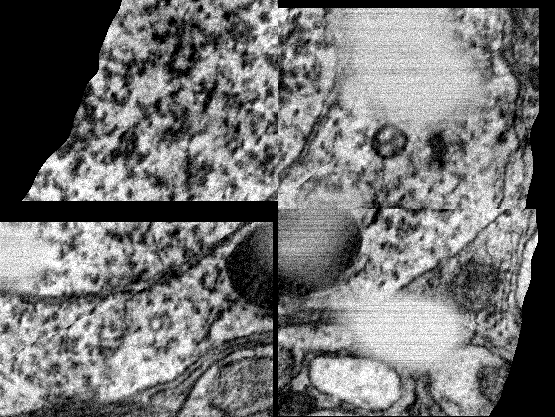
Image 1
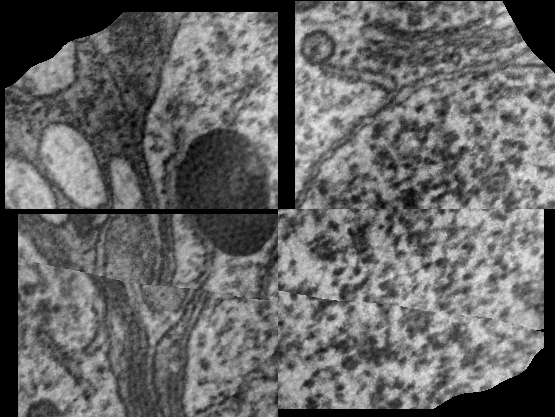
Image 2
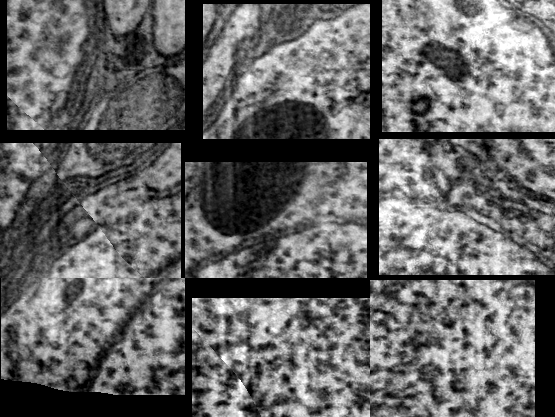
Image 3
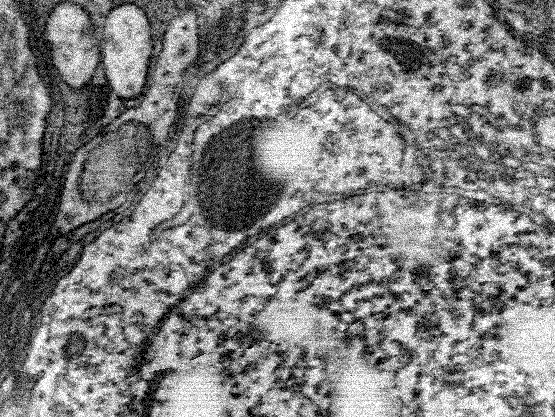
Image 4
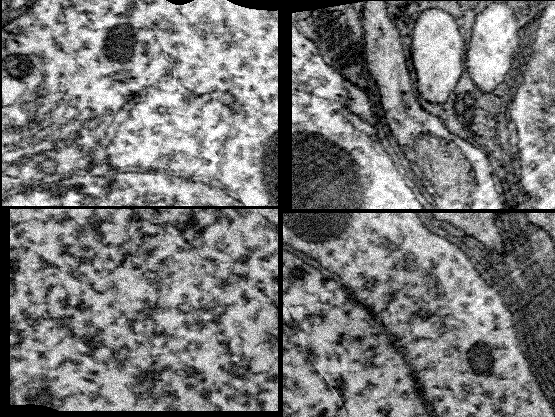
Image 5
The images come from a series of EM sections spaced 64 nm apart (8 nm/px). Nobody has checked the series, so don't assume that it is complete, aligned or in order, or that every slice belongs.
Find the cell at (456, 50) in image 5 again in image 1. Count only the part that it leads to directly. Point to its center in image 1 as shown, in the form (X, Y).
(370, 384)

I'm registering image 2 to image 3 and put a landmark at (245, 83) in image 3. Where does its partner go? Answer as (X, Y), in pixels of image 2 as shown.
(152, 162)

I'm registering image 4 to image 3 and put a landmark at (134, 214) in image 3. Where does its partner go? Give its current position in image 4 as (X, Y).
(139, 253)

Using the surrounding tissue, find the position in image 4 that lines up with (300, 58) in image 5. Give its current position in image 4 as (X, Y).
(262, 46)

